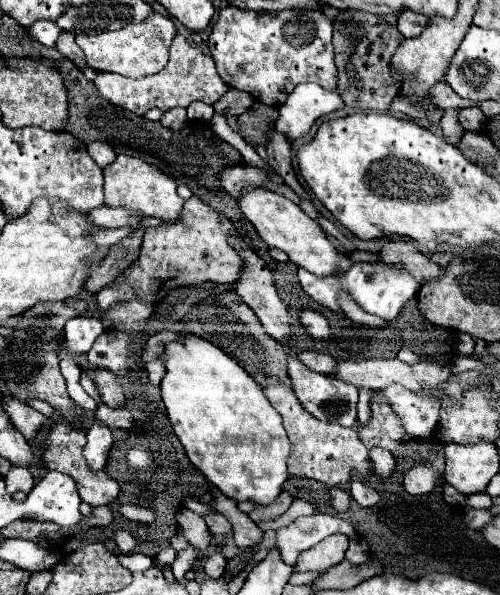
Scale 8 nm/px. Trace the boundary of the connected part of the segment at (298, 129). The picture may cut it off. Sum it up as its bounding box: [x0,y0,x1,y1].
[277,84,345,140]

